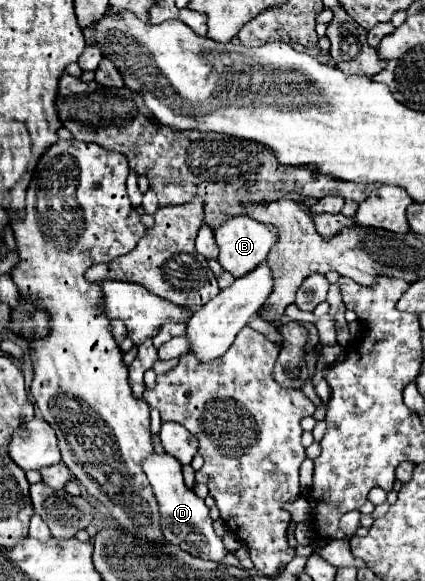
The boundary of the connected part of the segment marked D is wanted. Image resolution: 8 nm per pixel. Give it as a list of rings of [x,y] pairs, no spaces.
[[[153,452],[151,456],[147,456],[147,460],[143,460],[141,468],[143,468],[143,472],[153,488],[153,494],[157,498],[157,504],[159,504],[163,536],[171,544],[177,544],[179,548],[183,548],[185,552],[189,552],[197,558],[223,562],[225,554],[227,554],[223,540],[213,532],[213,520],[209,518],[209,508],[205,506],[203,498],[199,498],[191,488],[185,486],[181,462],[175,460],[175,456],[167,454],[167,452],[163,452],[163,454]]]

